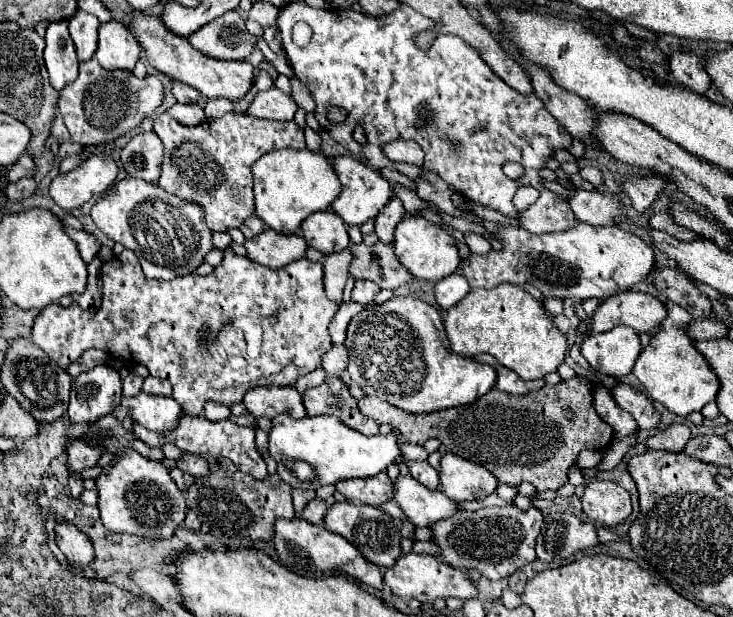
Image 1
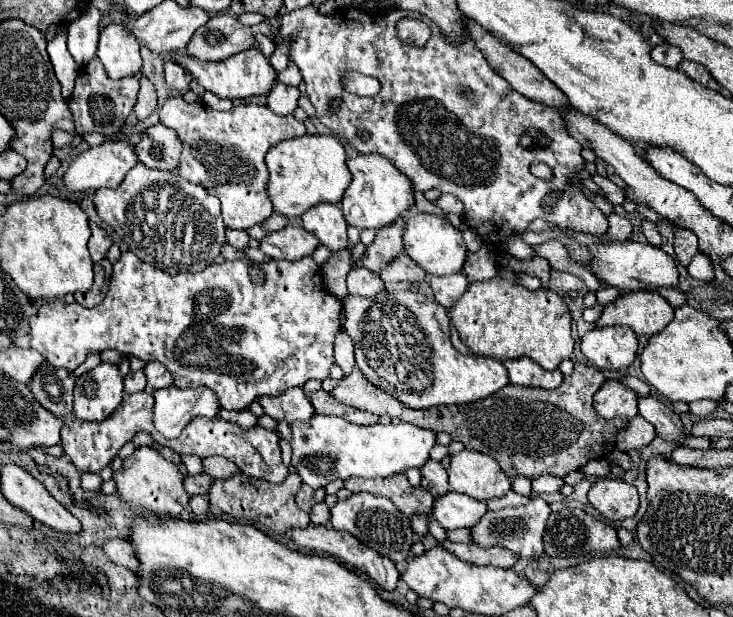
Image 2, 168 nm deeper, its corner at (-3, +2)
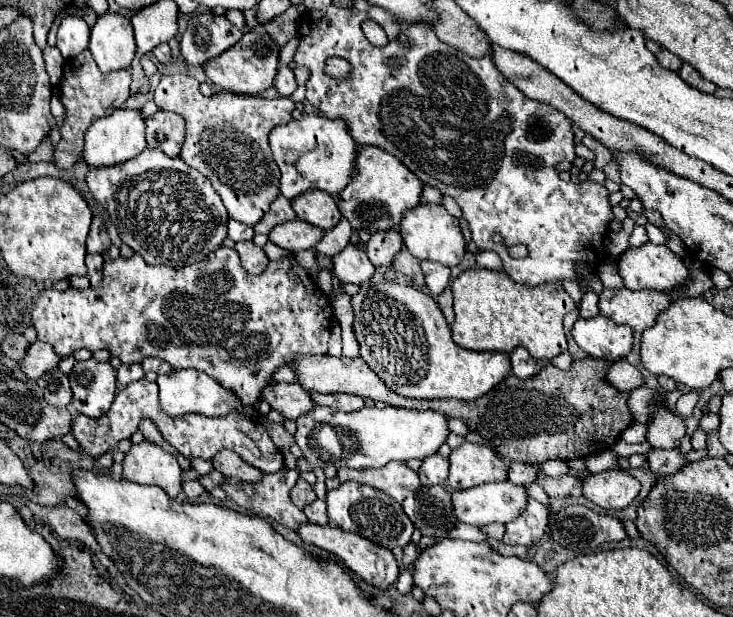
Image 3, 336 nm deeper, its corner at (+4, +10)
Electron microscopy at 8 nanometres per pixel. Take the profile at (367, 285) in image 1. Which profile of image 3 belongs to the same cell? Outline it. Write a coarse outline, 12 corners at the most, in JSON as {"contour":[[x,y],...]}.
{"contour":[[349,242],[333,256],[343,284],[367,284],[375,272],[363,248]]}

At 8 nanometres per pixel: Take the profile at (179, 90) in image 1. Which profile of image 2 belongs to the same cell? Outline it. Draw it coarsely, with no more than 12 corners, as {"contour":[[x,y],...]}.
{"contour":[[164,58],[166,84],[188,92],[192,76],[170,58]]}

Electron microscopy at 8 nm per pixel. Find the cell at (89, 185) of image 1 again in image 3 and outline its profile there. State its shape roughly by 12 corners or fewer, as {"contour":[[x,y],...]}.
{"contour":[[115,110],[85,132],[91,168],[141,154],[141,110]]}

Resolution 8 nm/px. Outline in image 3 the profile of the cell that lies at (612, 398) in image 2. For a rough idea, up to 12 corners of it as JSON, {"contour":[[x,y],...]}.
{"contour":[[627,360],[609,366],[607,380],[617,390],[645,386],[643,374]]}

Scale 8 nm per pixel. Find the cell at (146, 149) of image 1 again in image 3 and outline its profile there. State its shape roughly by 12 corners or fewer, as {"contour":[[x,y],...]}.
{"contour":[[159,110],[147,118],[147,144],[177,158],[185,120]]}

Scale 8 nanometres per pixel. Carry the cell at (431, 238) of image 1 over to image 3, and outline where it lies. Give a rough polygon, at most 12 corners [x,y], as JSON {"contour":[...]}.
{"contour":[[441,204],[405,212],[401,236],[419,260],[465,256],[459,220]]}

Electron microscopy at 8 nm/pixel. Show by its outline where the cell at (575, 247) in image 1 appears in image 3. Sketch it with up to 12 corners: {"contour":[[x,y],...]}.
{"contour":[[647,242],[619,258],[629,290],[673,292],[689,268],[667,246]]}

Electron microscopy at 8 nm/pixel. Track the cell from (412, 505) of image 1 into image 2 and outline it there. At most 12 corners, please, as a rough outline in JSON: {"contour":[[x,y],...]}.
{"contour":[[448,492],[434,498],[432,518],[446,530],[470,528],[486,502]]}

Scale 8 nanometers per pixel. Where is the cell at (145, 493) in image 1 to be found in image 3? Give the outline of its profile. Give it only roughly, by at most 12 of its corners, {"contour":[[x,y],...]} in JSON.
{"contour":[[147,440],[125,454],[123,478],[181,492],[177,458]]}

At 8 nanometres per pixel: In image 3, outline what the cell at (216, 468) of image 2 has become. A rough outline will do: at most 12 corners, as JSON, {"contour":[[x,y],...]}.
{"contour":[[221,450],[211,462],[227,478],[259,482],[261,470],[233,450]]}

